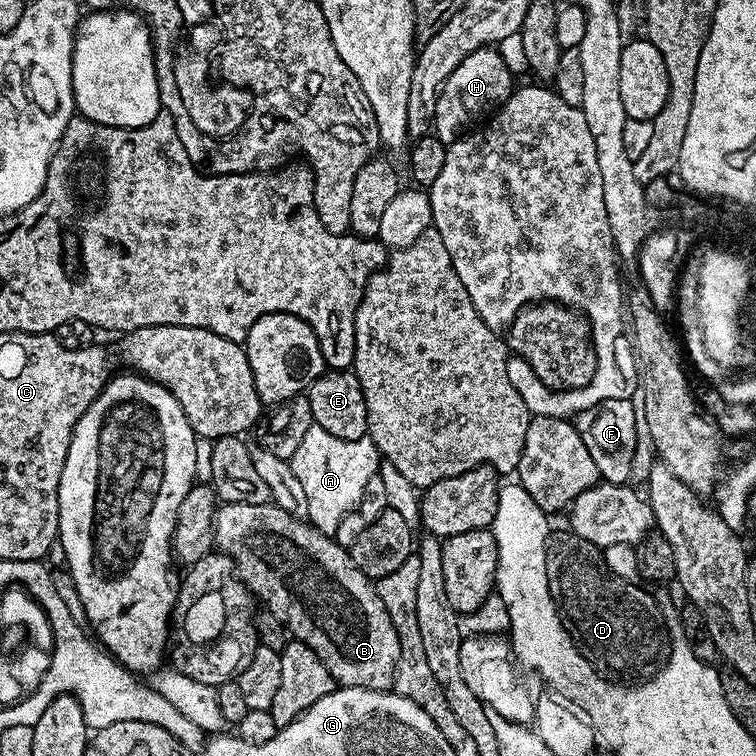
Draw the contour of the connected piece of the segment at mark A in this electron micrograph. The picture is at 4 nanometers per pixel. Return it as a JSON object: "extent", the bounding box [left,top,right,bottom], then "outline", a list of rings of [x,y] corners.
{"extent":[290,426,382,534],"outline":[[[314,426],[306,430],[306,438],[302,438],[302,446],[294,450],[290,463],[306,490],[309,502],[307,519],[320,532],[333,534],[342,518],[359,509],[366,484],[381,471],[382,457],[371,439],[334,438],[334,434],[326,434],[326,430]]]}

